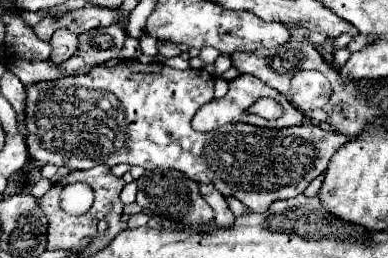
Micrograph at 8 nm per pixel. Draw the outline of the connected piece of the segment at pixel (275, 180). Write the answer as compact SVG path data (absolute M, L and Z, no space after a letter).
M122 61L120 65L116 65L114 69L106 69L104 65L94 67L90 73L86 75L70 75L70 77L60 77L56 81L38 81L32 85L26 85L26 103L24 103L24 123L28 129L28 137L26 137L26 147L32 159L40 161L40 163L52 163L56 167L70 167L70 169L92 169L94 165L118 165L118 163L128 163L128 165L138 165L144 169L178 169L182 173L186 173L188 177L192 177L198 183L212 183L222 195L232 195L236 199L240 199L250 211L266 211L270 207L270 203L278 201L278 199L290 199L300 195L312 179L316 179L320 173L326 171L330 157L336 153L336 149L340 145L344 145L346 141L350 141L350 137L342 135L342 133L326 133L322 131L318 125L314 123L304 123L298 127L286 127L286 129L260 129L260 127L252 127L246 123L234 123L234 125L224 125L218 131L208 131L208 133L200 133L196 131L190 121L194 117L194 113L206 105L208 101L214 99L214 77L206 71L206 69L186 69L186 71L178 71L160 63L140 63L140 61Z

